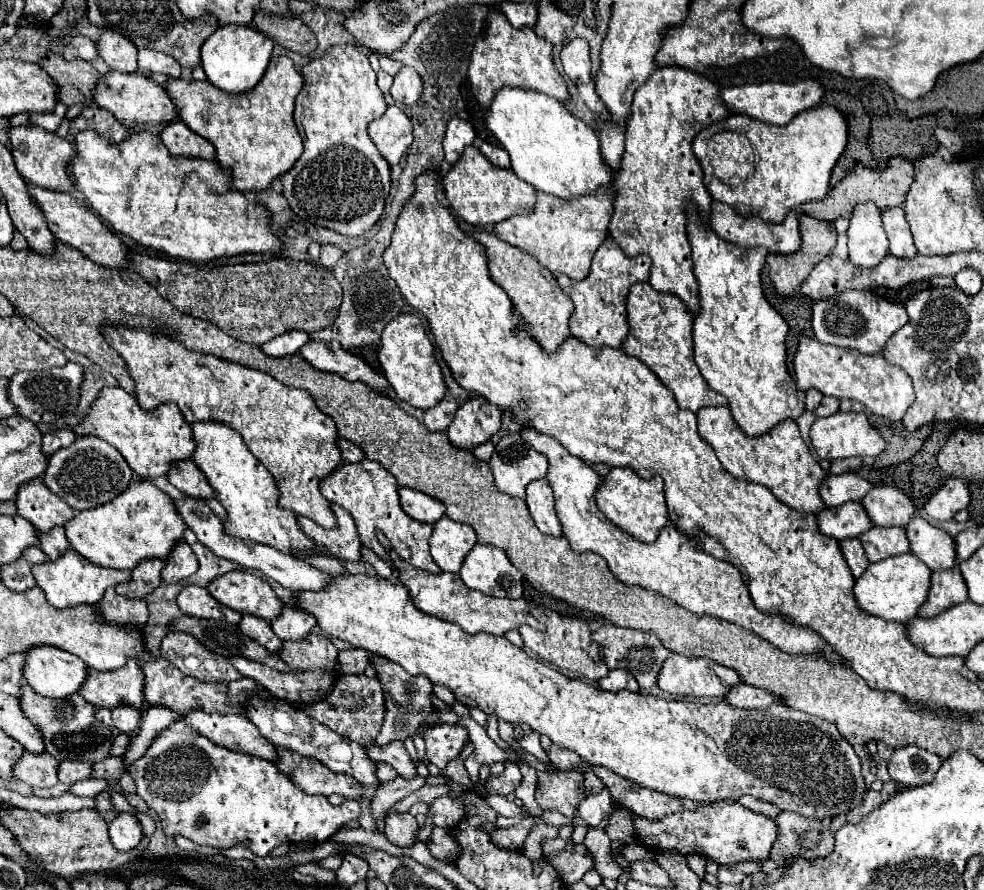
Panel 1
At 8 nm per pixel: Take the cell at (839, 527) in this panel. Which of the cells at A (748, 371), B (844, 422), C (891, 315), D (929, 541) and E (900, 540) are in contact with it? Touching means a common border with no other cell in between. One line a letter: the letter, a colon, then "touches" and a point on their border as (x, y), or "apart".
A: apart
B: apart
C: apart
D: apart
E: touches (866, 531)

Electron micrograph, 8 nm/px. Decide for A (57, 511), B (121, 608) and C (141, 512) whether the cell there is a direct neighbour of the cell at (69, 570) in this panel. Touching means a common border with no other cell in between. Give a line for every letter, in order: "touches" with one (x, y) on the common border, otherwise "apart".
A: apart
B: touches (103, 595)
C: touches (98, 565)

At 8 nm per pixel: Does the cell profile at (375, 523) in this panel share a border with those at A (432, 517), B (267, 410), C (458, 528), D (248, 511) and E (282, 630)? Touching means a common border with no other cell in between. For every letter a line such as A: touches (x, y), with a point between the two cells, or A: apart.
A: touches (407, 513)
B: touches (323, 479)
C: touches (430, 553)
D: apart
E: apart

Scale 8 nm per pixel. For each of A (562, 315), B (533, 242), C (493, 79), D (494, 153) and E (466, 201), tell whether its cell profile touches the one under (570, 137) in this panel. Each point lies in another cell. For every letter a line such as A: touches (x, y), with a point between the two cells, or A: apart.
A: apart
B: touches (573, 198)
C: touches (524, 88)
D: touches (508, 155)
E: touches (523, 179)

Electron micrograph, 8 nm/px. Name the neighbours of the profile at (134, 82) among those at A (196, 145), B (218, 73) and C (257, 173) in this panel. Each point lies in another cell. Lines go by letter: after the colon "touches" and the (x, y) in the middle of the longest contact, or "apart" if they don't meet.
A: touches (171, 122)
B: apart
C: touches (174, 102)

